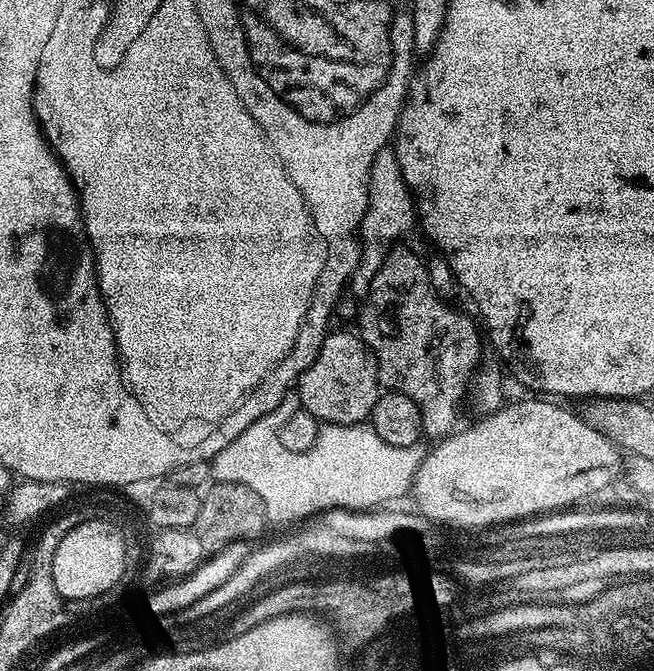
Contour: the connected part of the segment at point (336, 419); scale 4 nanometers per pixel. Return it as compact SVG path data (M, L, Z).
M333 331L331 334L324 337L322 350L318 354L318 358L314 362L314 366L310 366L310 370L306 370L306 374L300 376L300 383L298 385L298 391L300 394L301 402L303 407L307 409L310 413L317 417L320 422L324 424L363 424L365 421L371 417L374 406L378 402L378 398L382 395L382 373L380 370L379 363L376 358L376 353L364 343L363 339L359 335L356 336L352 332L336 332Z

